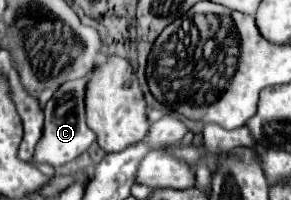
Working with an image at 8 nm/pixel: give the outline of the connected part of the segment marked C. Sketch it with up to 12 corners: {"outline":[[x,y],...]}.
{"outline":[[86,78],[58,88],[44,108],[32,166],[78,158],[96,140],[86,126]]}

